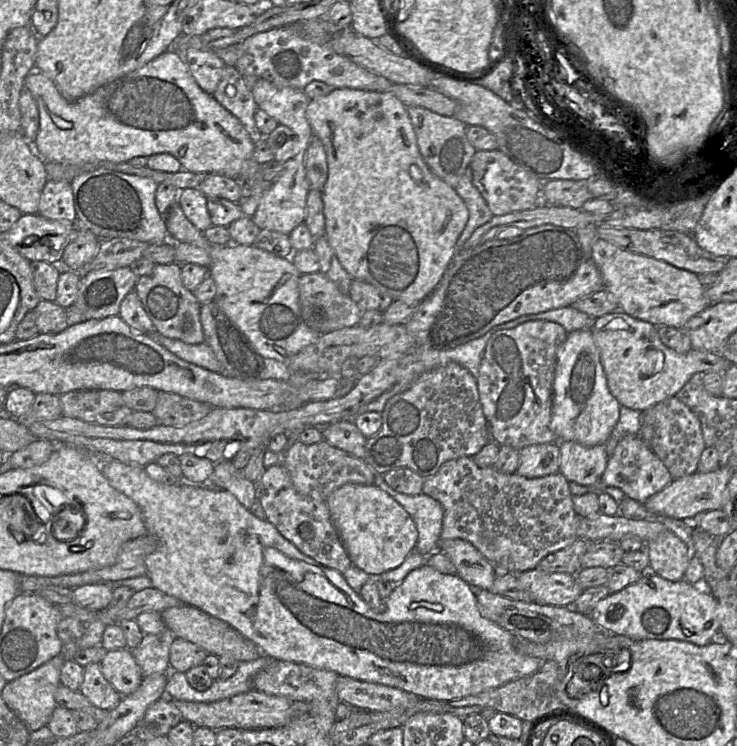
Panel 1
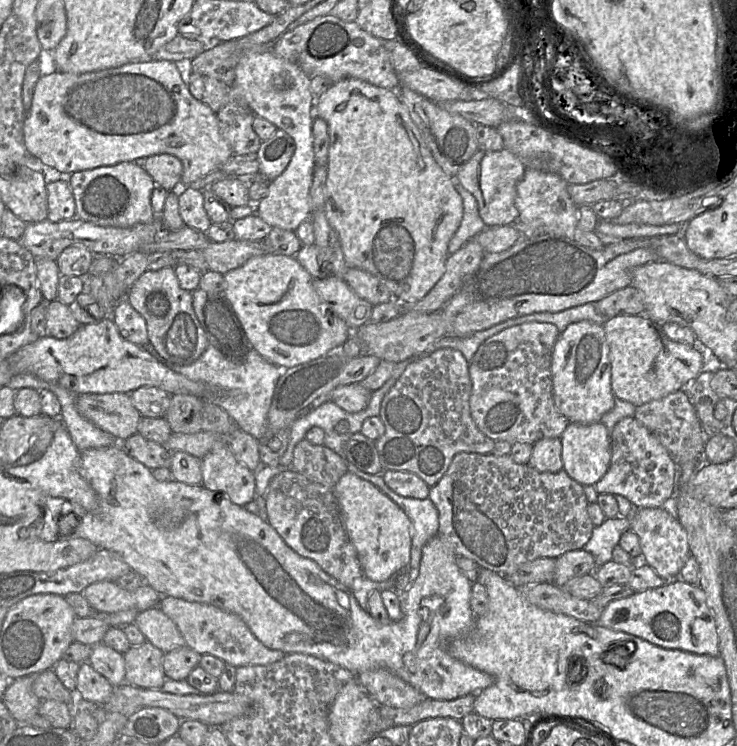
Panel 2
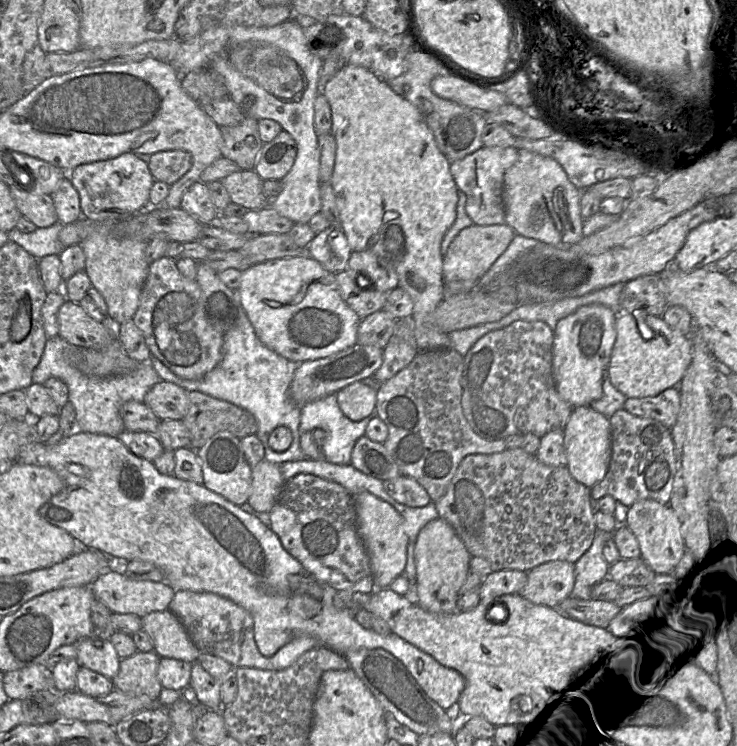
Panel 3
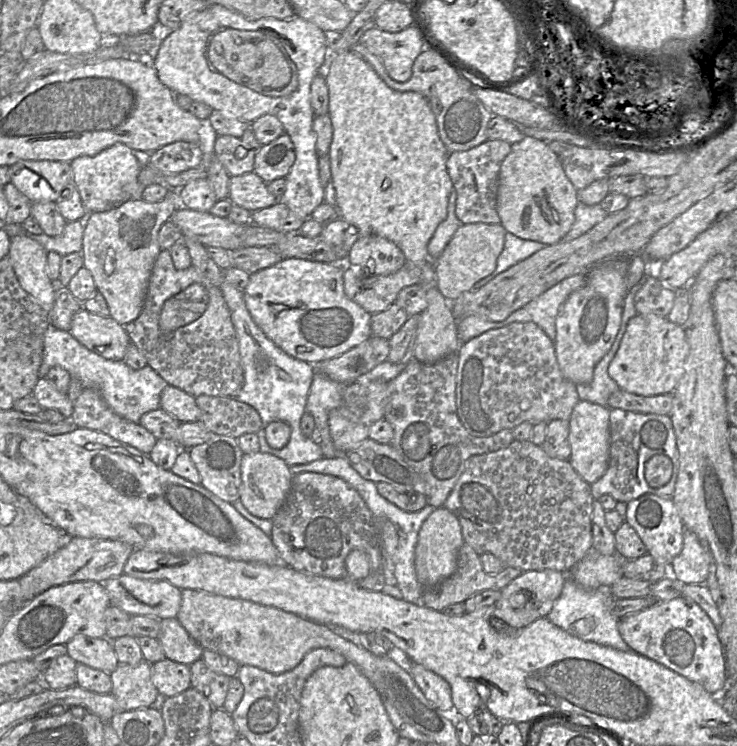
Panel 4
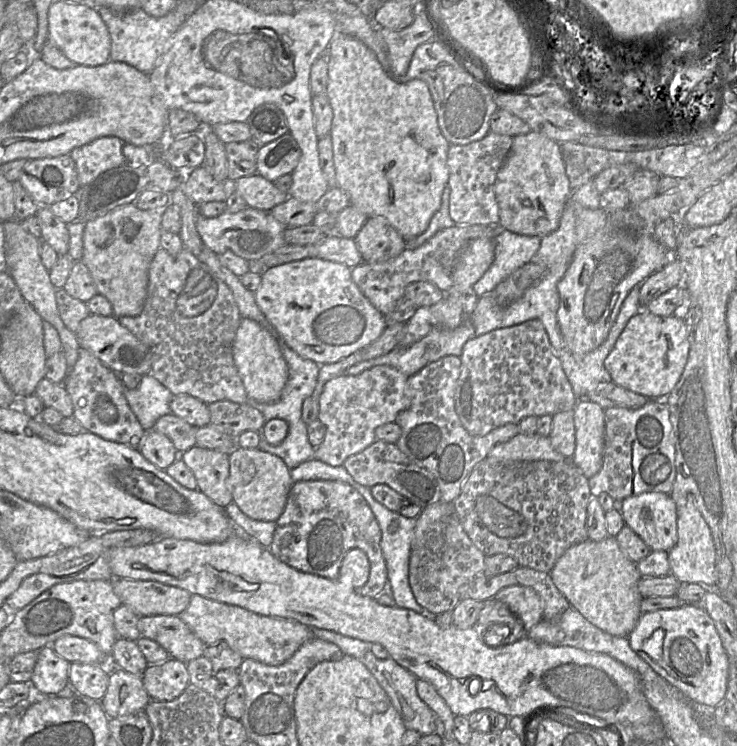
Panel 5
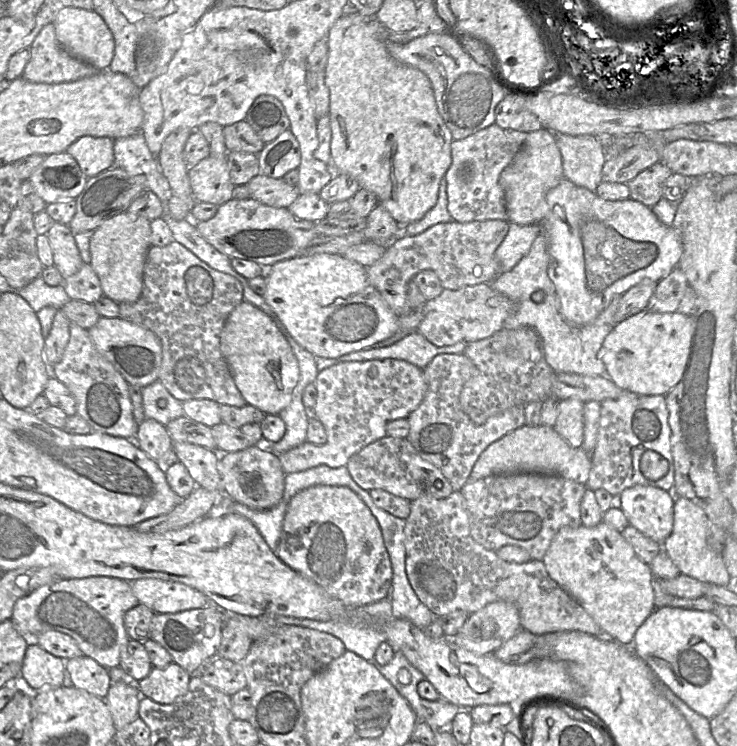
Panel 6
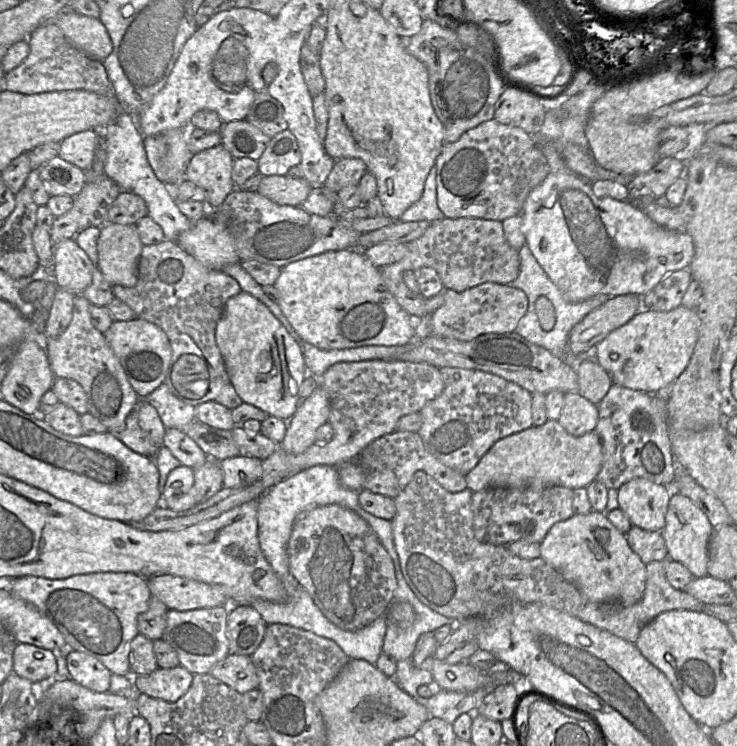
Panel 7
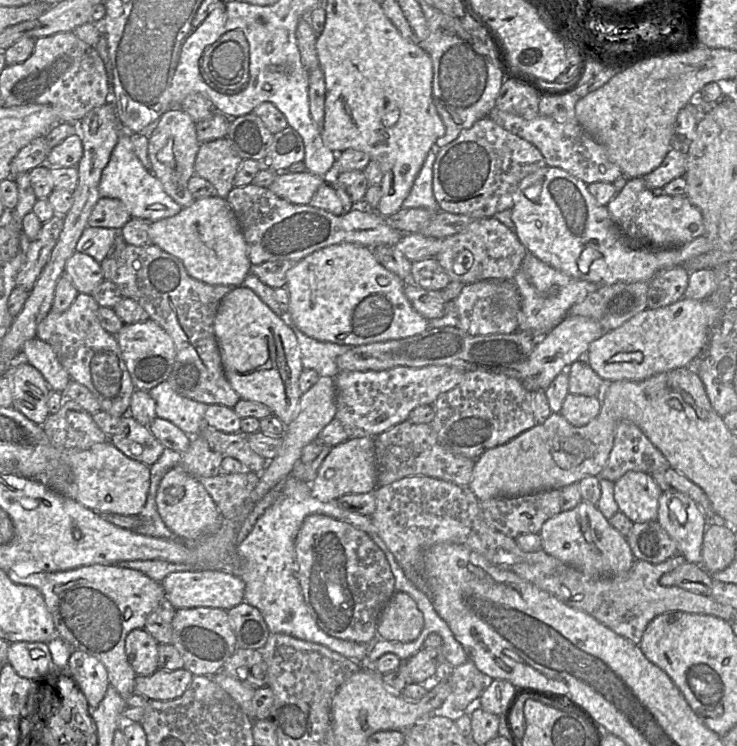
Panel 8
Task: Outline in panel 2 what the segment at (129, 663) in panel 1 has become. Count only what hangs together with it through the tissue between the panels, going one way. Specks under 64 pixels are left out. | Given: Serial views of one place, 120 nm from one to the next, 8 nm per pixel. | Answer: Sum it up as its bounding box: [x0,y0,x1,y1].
[88,643,126,687]

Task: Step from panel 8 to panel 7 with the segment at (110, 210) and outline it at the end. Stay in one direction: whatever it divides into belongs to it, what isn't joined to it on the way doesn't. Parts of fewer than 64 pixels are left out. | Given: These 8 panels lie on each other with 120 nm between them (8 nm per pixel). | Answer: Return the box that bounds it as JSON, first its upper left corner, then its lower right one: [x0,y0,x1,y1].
[106,191,148,225]

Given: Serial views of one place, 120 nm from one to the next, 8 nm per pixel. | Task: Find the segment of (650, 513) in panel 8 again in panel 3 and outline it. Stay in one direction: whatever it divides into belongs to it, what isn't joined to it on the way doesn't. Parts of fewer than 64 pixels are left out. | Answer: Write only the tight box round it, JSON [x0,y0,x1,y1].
[626,500,686,574]

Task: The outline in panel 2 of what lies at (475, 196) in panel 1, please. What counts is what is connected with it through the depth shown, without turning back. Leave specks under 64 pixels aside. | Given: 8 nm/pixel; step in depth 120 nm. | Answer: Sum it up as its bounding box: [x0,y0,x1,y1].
[449,178,486,255]

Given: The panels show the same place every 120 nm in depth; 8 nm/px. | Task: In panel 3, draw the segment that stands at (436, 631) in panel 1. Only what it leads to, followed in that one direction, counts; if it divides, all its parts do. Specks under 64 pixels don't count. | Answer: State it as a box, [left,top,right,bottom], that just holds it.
[15,430,471,710]

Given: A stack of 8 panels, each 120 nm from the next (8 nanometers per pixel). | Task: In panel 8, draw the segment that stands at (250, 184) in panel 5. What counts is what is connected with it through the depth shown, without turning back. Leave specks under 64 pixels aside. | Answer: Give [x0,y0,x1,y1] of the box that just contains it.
[268,171,324,205]

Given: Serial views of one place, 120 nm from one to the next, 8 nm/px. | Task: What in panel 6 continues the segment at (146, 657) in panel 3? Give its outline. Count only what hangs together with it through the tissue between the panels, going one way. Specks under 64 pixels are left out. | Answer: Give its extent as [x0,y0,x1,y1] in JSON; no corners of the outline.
[104,682,142,730]

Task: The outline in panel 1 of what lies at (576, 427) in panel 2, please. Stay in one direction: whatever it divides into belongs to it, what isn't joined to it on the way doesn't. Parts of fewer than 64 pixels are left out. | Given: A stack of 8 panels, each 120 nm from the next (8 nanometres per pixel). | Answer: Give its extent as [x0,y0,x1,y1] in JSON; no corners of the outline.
[559,441,609,486]

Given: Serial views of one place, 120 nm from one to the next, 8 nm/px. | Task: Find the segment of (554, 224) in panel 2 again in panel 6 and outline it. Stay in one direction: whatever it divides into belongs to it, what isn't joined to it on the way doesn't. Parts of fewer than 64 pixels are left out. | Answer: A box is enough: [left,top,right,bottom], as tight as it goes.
[499,128,563,225]

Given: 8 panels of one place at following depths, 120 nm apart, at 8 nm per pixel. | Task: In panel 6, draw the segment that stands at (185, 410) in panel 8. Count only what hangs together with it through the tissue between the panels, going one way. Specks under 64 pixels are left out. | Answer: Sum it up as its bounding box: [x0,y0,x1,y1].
[141,380,184,426]

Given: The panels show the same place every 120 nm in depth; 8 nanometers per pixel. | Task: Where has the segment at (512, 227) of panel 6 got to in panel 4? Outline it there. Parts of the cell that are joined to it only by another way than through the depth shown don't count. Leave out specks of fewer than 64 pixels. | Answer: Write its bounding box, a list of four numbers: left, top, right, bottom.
[472,232,547,290]

